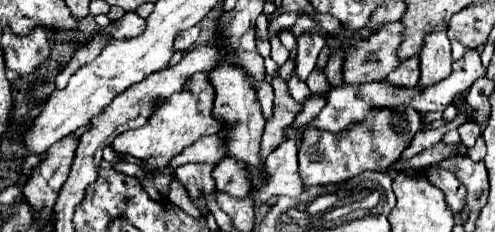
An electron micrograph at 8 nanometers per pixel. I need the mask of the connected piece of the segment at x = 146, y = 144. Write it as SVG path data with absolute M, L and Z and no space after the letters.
M196 73L180 93L174 93L174 97L158 105L158 109L150 115L146 125L142 125L140 129L130 129L114 139L112 143L114 151L132 155L144 163L142 169L150 173L150 177L142 181L142 187L150 197L154 197L154 201L166 203L170 193L170 183L176 177L174 173L162 175L162 169L166 169L166 165L170 165L170 161L176 155L180 155L184 147L192 145L204 135L214 135L222 131L222 125L214 121L212 107L214 107L214 87L210 85L210 77L208 73Z

